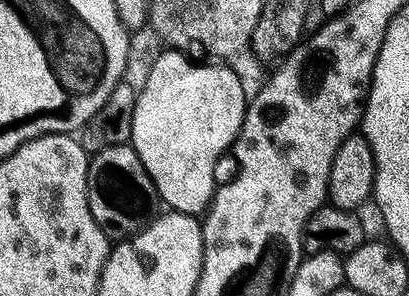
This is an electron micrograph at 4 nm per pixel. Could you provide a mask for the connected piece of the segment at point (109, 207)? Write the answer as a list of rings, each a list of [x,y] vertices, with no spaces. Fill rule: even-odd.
[[[130,143],[109,146],[94,153],[87,165],[87,205],[101,230],[112,241],[136,236],[161,212],[161,201],[149,170],[141,162],[137,150]]]

